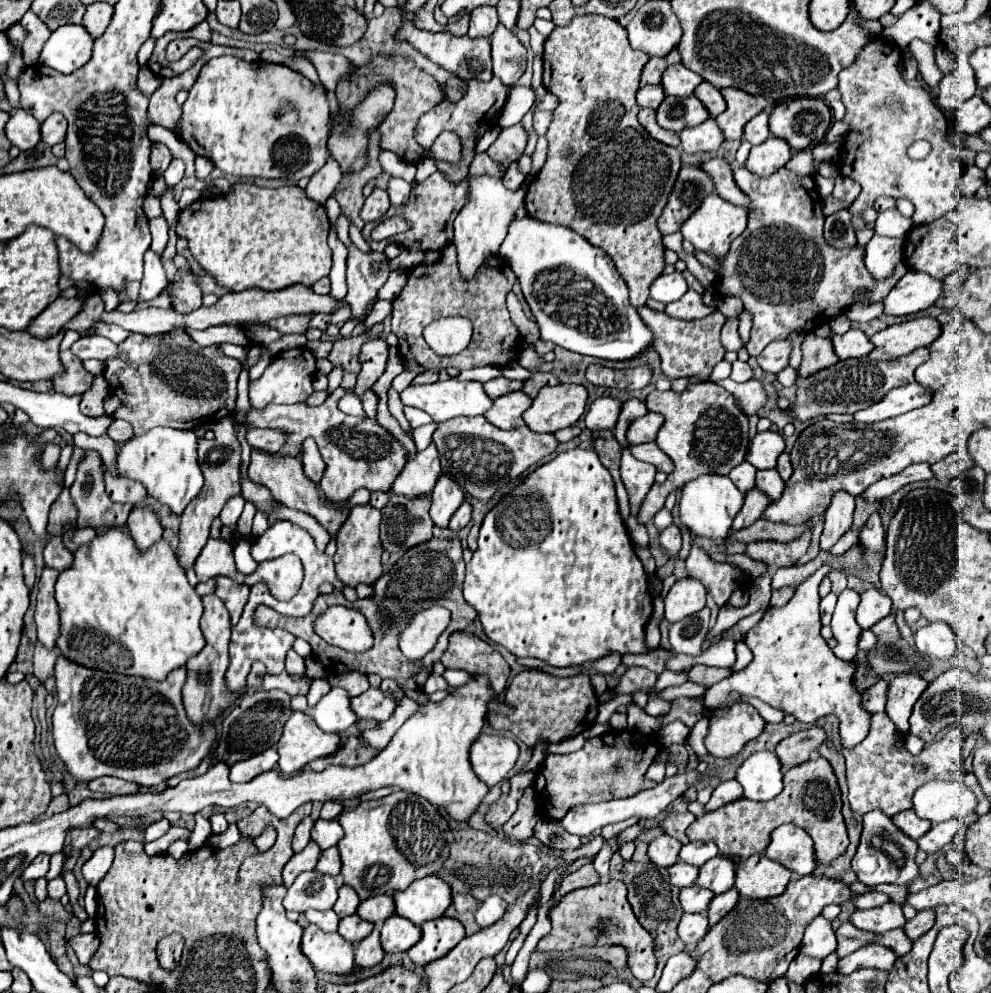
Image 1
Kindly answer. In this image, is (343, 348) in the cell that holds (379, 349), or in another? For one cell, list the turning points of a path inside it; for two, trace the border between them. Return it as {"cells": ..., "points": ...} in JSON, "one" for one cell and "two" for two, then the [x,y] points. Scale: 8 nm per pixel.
{"cells":"two","points":[[352,389],[356,386],[358,375],[362,370],[362,347],[369,340],[380,338]]}

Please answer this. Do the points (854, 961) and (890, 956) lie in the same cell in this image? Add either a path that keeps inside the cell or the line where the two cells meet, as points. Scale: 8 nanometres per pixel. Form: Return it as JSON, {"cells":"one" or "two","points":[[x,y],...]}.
{"cells":"one","points":[[872,958]]}

